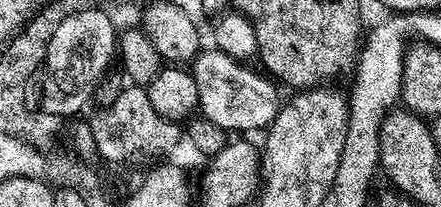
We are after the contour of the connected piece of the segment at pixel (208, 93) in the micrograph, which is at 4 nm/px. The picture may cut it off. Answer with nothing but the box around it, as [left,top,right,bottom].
[192,49,284,133]

